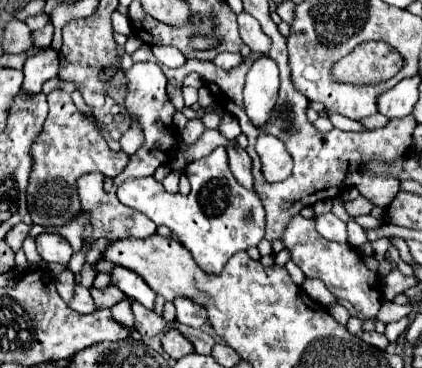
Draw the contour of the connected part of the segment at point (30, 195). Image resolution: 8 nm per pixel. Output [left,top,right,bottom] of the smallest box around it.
[27,91,129,229]

